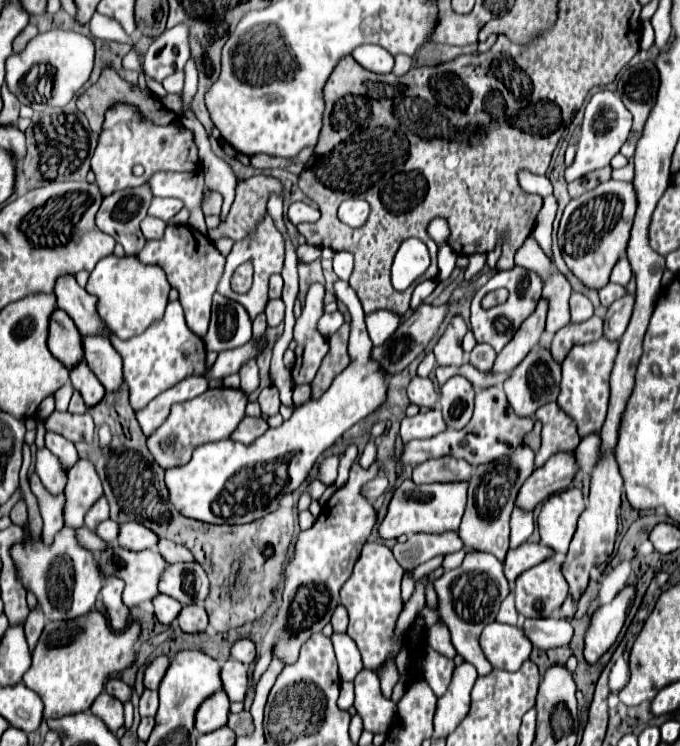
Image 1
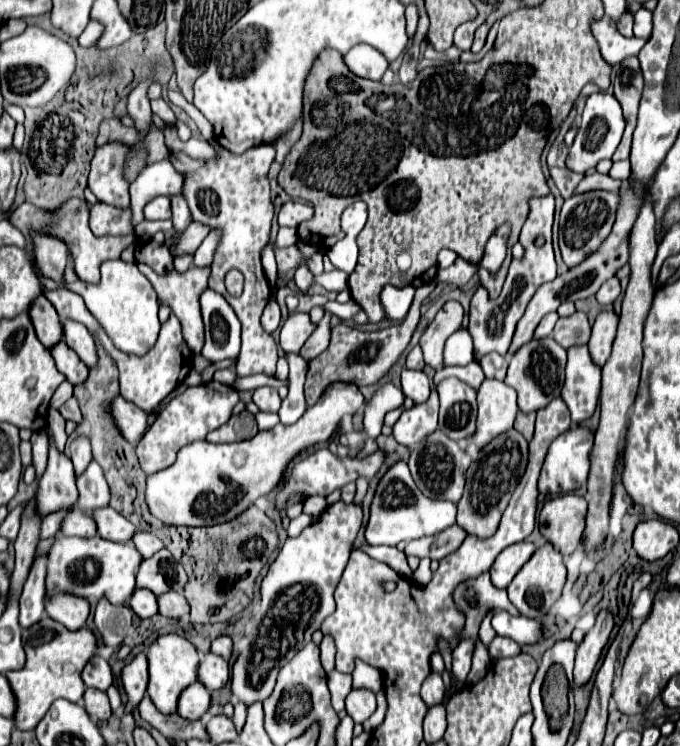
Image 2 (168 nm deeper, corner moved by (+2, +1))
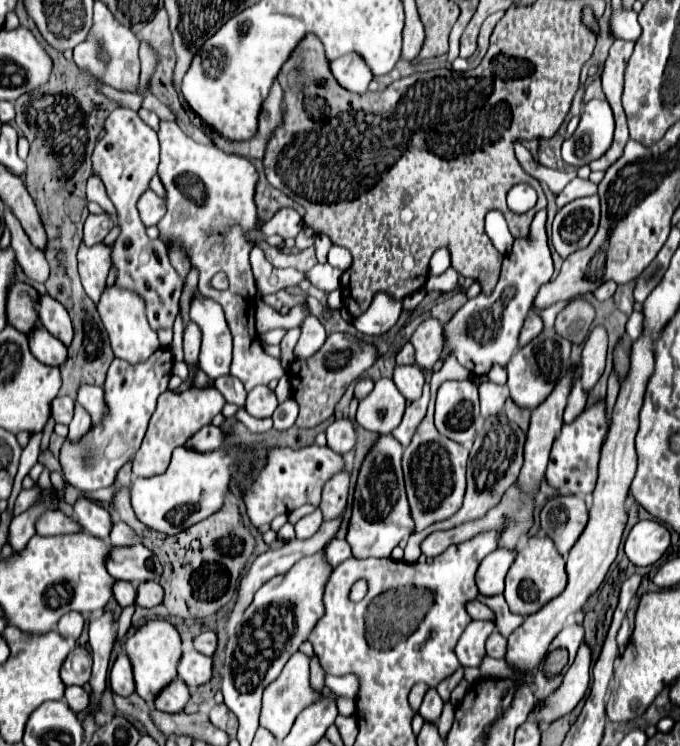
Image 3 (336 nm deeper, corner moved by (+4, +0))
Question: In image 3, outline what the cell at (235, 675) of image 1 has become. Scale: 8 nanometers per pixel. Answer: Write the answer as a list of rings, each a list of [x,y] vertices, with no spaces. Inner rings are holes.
[[[186,650],[178,664],[178,676],[188,684],[188,688],[198,688],[198,686],[210,682],[214,676],[212,658],[202,656],[196,650]]]

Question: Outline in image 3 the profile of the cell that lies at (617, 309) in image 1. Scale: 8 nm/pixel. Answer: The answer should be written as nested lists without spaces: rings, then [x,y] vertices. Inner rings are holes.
[[[596,326],[582,352],[582,386],[584,390],[592,390],[592,386],[598,382],[598,378],[604,372],[606,366],[606,354],[608,354],[608,334],[604,326]]]

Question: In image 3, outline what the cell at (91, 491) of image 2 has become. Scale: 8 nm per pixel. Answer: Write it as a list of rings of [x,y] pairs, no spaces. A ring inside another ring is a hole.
[[[158,348],[146,362],[140,364],[128,364],[124,360],[112,362],[104,382],[110,416],[98,428],[92,428],[78,444],[72,444],[68,440],[64,442],[60,452],[60,464],[66,482],[84,492],[108,488],[114,482],[116,472],[140,448],[140,442],[148,428],[148,420],[154,414],[156,400],[162,392],[168,390],[168,380],[174,366],[172,362],[174,356],[168,348]]]

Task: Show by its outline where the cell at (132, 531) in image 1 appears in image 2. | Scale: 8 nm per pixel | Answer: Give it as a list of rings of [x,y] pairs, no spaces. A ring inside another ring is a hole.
[[[100,507],[100,509],[94,509],[92,511],[92,517],[96,521],[96,527],[98,527],[98,535],[102,539],[108,539],[108,541],[128,541],[132,539],[136,527],[124,519],[118,511],[114,511],[112,507]]]

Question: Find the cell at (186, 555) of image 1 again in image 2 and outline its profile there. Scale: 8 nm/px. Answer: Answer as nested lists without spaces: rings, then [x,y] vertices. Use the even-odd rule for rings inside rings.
[[[136,531],[132,537],[132,545],[136,547],[136,551],[142,557],[148,557],[148,555],[152,555],[164,547],[158,537],[154,537],[152,533],[146,533],[146,531]]]

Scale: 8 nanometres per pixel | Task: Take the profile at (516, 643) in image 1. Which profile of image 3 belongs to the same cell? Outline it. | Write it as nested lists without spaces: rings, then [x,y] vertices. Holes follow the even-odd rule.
[[[494,630],[486,642],[486,654],[492,658],[504,658],[506,656],[506,638]]]

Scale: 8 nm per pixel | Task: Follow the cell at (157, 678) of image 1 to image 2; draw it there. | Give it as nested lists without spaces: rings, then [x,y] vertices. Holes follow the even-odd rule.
[[[138,653],[128,665],[124,665],[124,669],[120,673],[120,681],[122,681],[122,689],[128,695],[126,711],[132,711],[142,701],[142,697],[146,693],[146,685],[148,685],[146,653]]]

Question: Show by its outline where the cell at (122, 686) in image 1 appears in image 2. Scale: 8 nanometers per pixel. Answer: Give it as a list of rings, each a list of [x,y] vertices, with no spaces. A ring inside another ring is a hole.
[[[100,655],[92,657],[82,669],[82,681],[86,687],[106,691],[112,685],[112,671],[108,661],[104,661]]]

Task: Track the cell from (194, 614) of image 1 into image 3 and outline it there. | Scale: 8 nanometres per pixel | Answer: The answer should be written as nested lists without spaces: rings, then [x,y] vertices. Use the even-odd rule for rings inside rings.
[[[144,582],[138,586],[138,606],[142,608],[154,608],[158,604],[162,604],[162,586],[158,582]]]

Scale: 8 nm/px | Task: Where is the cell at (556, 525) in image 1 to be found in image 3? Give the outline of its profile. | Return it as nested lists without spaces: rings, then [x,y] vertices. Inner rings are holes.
[[[556,496],[544,504],[540,522],[544,534],[554,540],[558,552],[566,558],[588,522],[588,510],[580,496]]]

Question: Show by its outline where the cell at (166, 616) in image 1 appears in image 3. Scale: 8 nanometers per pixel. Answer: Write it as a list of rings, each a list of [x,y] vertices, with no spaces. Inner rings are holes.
[[[116,582],[114,584],[114,598],[118,600],[118,604],[122,606],[122,608],[126,608],[126,606],[136,606],[136,600],[134,600],[134,596],[136,596],[136,592],[134,592],[134,584],[130,584],[130,582]]]

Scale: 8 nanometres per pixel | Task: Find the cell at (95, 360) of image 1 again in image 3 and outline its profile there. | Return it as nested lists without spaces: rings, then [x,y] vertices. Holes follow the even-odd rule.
[[[48,294],[40,296],[38,316],[40,316],[40,324],[42,324],[52,336],[56,336],[62,344],[70,346],[70,340],[74,338],[72,320],[70,320],[66,308],[64,308],[58,300],[54,300],[54,298],[48,296]]]

